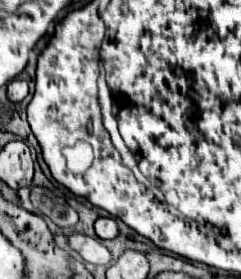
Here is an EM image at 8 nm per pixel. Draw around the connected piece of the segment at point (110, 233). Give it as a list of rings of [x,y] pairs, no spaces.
[[[100,217],[96,223],[94,223],[94,229],[96,229],[96,235],[100,239],[116,239],[118,237],[118,225],[114,219],[110,217]]]

